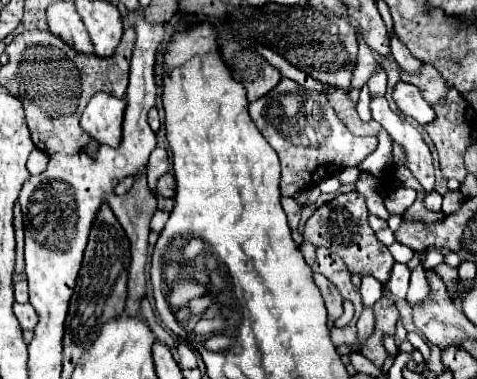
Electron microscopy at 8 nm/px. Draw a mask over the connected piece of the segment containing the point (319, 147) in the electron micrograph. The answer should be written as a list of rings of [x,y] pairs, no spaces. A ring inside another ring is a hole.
[[[282,78],[270,94],[258,98],[250,104],[250,116],[268,144],[278,152],[282,162],[282,196],[294,196],[296,192],[310,190],[322,178],[332,176],[344,168],[358,166],[368,154],[372,154],[378,146],[376,136],[360,138],[354,136],[342,120],[338,120],[334,108],[330,106],[326,94],[312,92]]]

